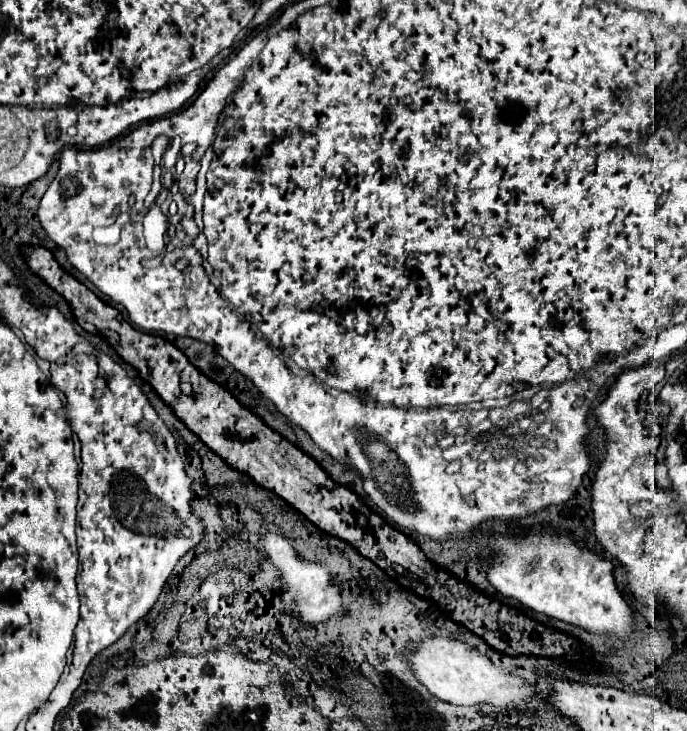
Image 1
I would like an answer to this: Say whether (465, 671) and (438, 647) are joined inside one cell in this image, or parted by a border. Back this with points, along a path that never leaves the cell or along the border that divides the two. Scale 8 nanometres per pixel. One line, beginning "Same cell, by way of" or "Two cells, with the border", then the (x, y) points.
Same cell, by way of (450, 660)

